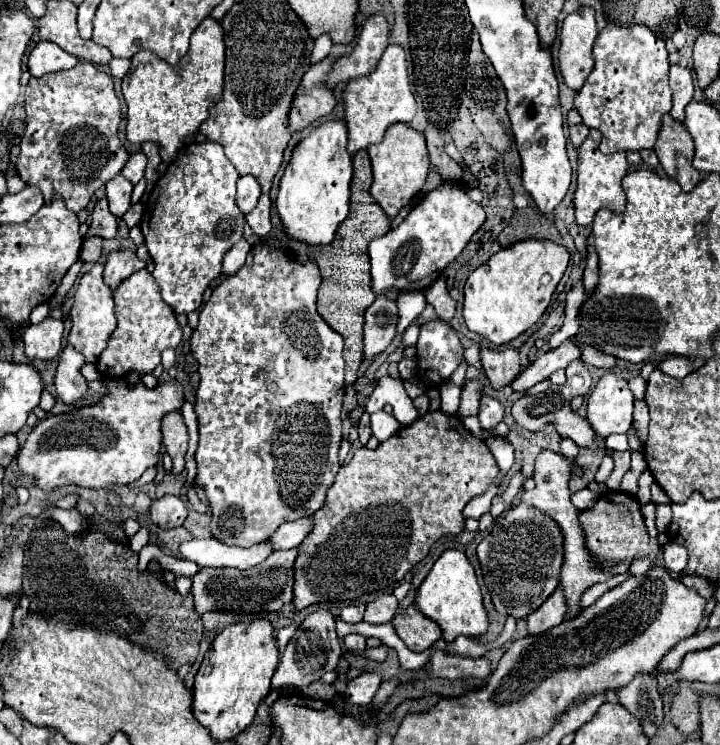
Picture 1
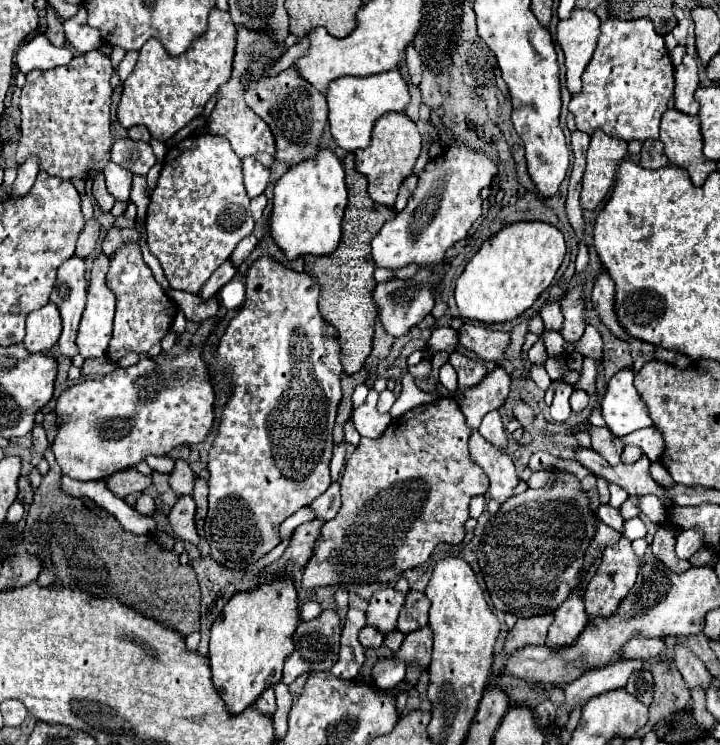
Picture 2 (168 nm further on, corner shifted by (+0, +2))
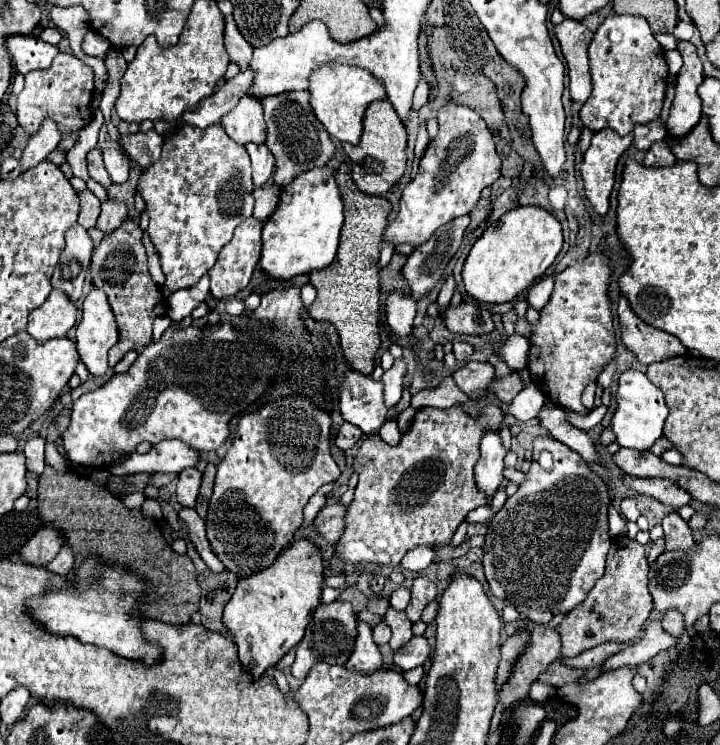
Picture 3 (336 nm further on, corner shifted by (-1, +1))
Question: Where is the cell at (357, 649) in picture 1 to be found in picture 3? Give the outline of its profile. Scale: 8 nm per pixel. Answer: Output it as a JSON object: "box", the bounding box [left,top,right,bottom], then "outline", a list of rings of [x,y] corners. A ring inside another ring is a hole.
{"box":[373,621,391,645],"outline":[[[381,621],[377,627],[373,627],[373,639],[377,645],[385,645],[389,643],[389,637],[391,637],[391,629],[385,621]]]}

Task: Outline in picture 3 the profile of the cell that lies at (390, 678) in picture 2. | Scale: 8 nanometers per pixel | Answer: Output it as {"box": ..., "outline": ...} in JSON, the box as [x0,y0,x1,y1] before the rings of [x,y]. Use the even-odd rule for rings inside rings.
{"box":[393,635,431,671],"outline":[[[421,635],[421,637],[413,637],[407,645],[403,645],[395,657],[393,657],[393,665],[399,669],[399,671],[409,671],[413,667],[419,667],[427,661],[431,653],[431,647],[429,647],[429,641]]]}

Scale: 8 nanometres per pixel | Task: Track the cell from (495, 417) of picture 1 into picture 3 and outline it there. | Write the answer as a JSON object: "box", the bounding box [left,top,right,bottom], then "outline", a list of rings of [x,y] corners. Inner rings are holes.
{"box":[475,433,505,503],"outline":[[[489,433],[481,441],[481,457],[475,465],[475,481],[477,489],[485,493],[487,503],[491,503],[493,495],[497,493],[501,481],[503,481],[503,457],[505,447],[501,445],[499,433]]]}

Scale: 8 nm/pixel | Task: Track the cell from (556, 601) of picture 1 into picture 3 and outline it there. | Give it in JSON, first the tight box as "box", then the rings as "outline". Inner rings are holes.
{"box":[497,631,531,685],"outline":[[[521,631],[521,633],[509,637],[509,639],[503,643],[503,647],[501,647],[501,661],[499,661],[499,675],[497,675],[497,683],[499,683],[499,685],[501,685],[501,683],[505,681],[505,677],[509,675],[513,663],[515,663],[517,657],[521,655],[521,651],[523,651],[523,647],[527,645],[529,637],[531,637],[529,631]]]}

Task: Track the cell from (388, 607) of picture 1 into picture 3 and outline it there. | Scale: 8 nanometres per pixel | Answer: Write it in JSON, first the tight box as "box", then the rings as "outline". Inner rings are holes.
{"box":[385,607,413,651],"outline":[[[389,607],[387,613],[385,613],[385,623],[387,623],[387,625],[391,627],[391,631],[393,631],[393,637],[391,637],[391,641],[389,641],[389,645],[391,645],[393,651],[401,649],[401,647],[413,637],[413,633],[411,633],[411,625],[413,625],[413,623],[407,619],[405,611],[395,611],[393,607]]]}

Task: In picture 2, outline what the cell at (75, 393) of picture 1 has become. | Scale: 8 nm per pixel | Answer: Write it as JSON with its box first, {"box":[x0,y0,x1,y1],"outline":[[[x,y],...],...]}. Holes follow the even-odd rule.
{"box":[50,256,86,358],"outline":[[[72,256],[58,268],[56,286],[50,294],[50,302],[54,302],[62,314],[62,334],[58,340],[60,354],[72,358],[78,354],[76,350],[76,332],[82,318],[82,310],[86,304],[86,278],[84,278],[84,260]]]}

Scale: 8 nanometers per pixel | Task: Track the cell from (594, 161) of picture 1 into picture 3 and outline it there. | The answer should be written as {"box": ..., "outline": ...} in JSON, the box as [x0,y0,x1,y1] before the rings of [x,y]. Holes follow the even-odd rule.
{"box":[581,129,631,215],"outline":[[[601,129],[593,135],[591,147],[583,155],[581,177],[585,181],[585,195],[599,215],[605,215],[609,209],[617,161],[631,147],[631,143],[631,133],[621,137],[613,129]]]}

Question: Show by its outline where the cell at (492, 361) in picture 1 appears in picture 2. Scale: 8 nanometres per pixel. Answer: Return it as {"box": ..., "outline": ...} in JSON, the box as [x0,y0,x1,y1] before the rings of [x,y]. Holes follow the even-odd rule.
{"box":[458,324,510,362],"outline":[[[464,324],[458,336],[464,348],[474,352],[478,358],[490,360],[490,362],[502,360],[510,344],[508,332],[494,332],[484,326],[472,326],[472,324]]]}

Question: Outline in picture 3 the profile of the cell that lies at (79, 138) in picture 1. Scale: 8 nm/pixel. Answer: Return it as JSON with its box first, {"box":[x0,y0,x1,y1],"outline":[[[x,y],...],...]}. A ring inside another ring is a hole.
{"box":[17,53,93,135],"outline":[[[59,53],[53,65],[45,71],[31,71],[25,75],[25,87],[17,97],[17,119],[29,135],[33,135],[45,117],[57,121],[63,133],[79,131],[91,121],[91,99],[93,99],[93,69],[81,59],[69,53]]]}

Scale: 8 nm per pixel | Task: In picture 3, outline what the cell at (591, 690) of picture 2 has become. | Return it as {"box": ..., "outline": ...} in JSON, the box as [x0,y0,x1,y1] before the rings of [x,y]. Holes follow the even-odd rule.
{"box":[603,619,677,671],"outline":[[[653,619],[653,621],[649,621],[649,625],[645,629],[645,635],[639,641],[635,641],[625,651],[615,653],[613,657],[609,657],[605,661],[603,671],[617,669],[621,665],[637,667],[637,665],[649,661],[651,657],[655,657],[659,651],[665,651],[665,649],[675,647],[675,645],[677,645],[677,639],[673,635],[665,633],[665,629],[661,627],[661,621],[659,619]]]}

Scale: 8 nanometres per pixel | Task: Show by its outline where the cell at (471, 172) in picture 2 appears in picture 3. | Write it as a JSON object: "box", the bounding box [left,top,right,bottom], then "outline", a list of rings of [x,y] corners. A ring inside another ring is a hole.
{"box":[383,103,501,243],"outline":[[[447,103],[439,109],[439,133],[425,149],[417,177],[403,189],[401,209],[397,219],[385,229],[383,241],[425,243],[441,225],[455,217],[471,213],[479,201],[481,189],[491,185],[501,175],[501,157],[495,151],[493,135],[485,119],[463,105]]]}

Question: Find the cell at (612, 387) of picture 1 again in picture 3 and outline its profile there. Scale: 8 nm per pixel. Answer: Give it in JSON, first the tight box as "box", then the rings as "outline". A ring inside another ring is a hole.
{"box":[611,369,667,451],"outline":[[[629,369],[619,377],[619,389],[617,389],[617,411],[611,421],[611,429],[617,435],[617,441],[621,447],[637,449],[637,451],[649,451],[653,443],[663,437],[663,423],[667,419],[667,405],[663,399],[663,393],[659,387],[655,387],[645,373]]]}

